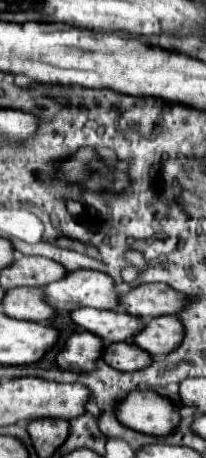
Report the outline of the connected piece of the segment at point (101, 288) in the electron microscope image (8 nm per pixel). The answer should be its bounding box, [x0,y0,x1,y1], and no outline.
[42,270,118,310]

